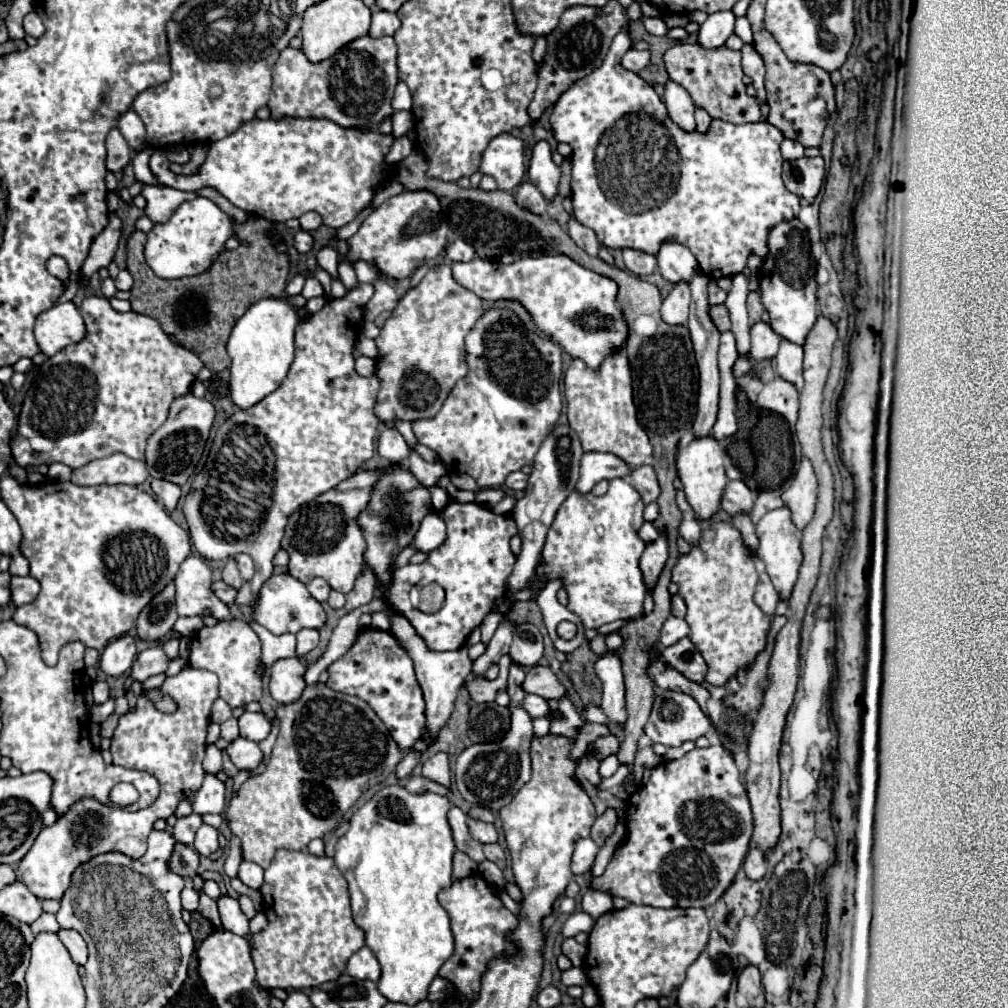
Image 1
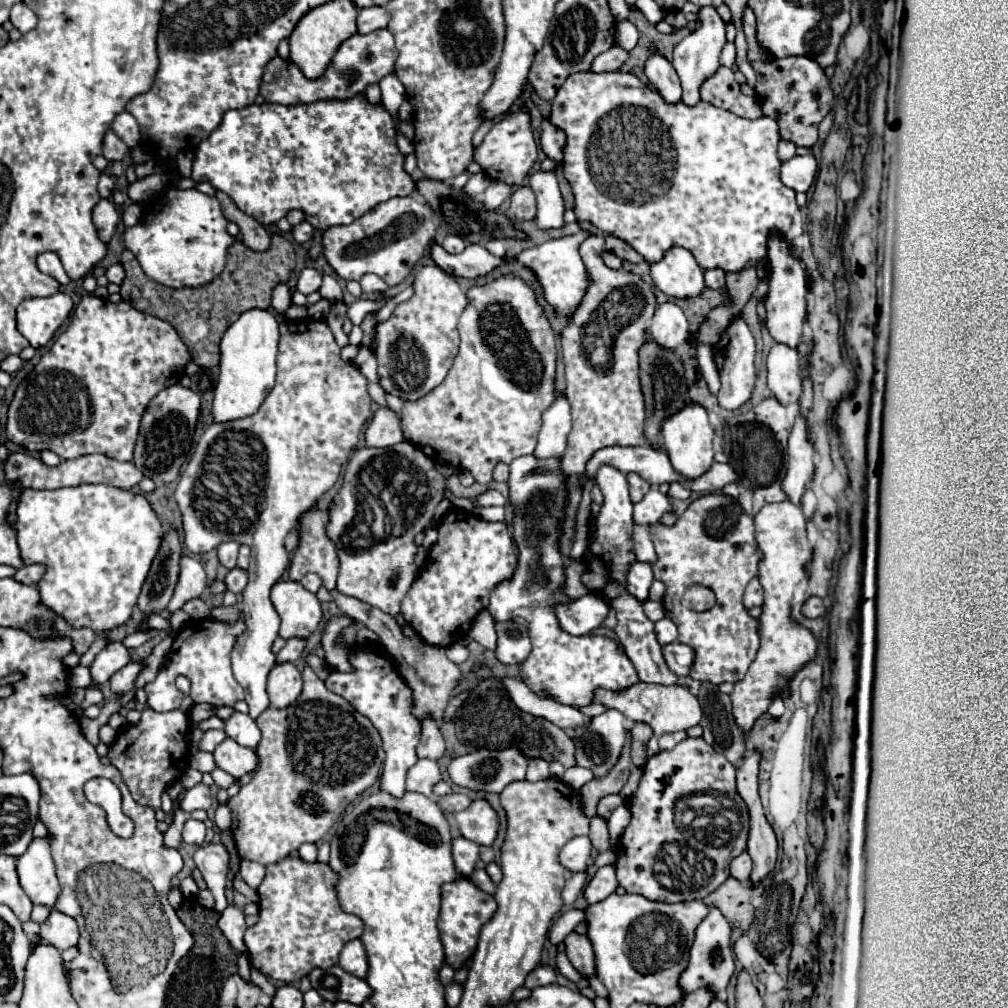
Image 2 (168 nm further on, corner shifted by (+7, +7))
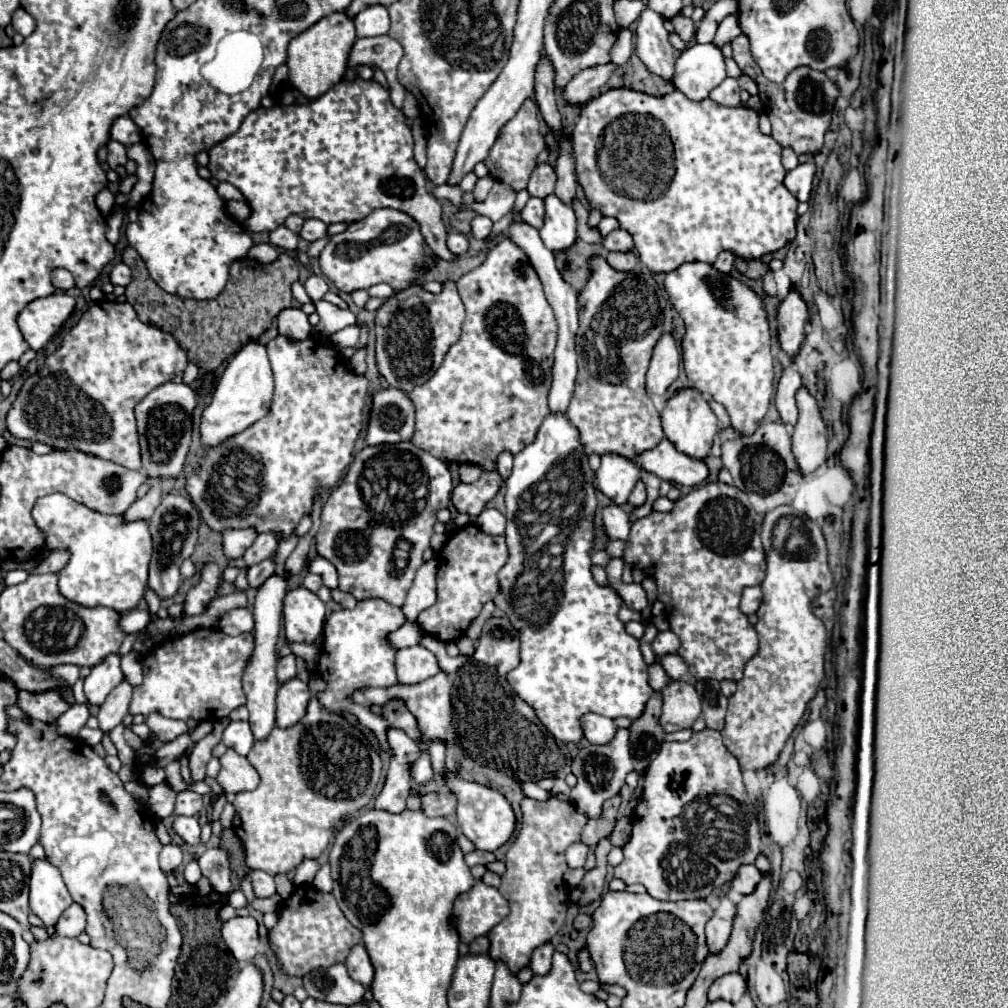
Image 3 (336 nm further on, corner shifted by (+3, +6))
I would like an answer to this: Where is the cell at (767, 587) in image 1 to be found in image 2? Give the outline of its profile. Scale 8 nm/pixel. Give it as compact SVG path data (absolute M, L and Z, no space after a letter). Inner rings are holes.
M752 579L744 591L744 607L750 609L750 607L756 607L756 605L762 605L762 595L764 595L764 589L760 585L758 579Z

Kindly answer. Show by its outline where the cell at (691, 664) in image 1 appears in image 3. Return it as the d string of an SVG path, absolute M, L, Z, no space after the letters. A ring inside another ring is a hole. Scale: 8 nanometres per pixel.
M680 654L660 656L660 664L664 666L664 670L668 672L668 676L672 680L680 680L686 674L686 670L688 670L688 666L686 666L686 662L684 662L684 658Z

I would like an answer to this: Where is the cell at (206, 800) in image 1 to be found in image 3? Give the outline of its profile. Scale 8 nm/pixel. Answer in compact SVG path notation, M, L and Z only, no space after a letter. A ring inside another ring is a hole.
M184 790L178 792L176 796L176 814L182 816L196 816L202 810L202 796L192 792L192 790Z

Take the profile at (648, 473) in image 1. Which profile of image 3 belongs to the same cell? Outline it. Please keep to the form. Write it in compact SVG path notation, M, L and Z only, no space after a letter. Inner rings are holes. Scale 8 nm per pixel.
M638 480L638 484L636 484L636 488L632 490L628 502L630 502L632 506L640 506L640 504L644 504L644 500L646 500L646 486L644 486L642 480Z

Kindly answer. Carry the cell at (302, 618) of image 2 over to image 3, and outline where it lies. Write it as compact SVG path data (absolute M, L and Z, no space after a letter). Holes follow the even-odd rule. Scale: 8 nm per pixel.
M294 588L284 598L284 632L288 642L312 644L324 626L324 602L306 588Z

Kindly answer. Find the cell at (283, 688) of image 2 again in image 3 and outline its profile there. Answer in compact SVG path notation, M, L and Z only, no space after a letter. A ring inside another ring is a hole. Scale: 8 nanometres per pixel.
M298 678L284 682L276 696L276 724L292 726L292 722L298 722L306 714L306 706L310 698L312 692L308 690L306 682Z

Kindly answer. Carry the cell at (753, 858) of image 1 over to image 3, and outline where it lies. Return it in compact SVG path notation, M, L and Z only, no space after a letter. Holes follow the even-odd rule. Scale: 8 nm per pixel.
M742 864L736 876L732 878L730 888L734 888L740 894L750 894L756 888L756 882L760 882L760 870L754 864Z

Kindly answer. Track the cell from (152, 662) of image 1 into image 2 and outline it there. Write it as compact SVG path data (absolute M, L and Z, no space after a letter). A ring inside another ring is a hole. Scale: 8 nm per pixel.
M130 661L124 669L120 669L112 679L110 679L110 689L116 695L126 695L128 691L134 689L134 681L142 669L142 661Z

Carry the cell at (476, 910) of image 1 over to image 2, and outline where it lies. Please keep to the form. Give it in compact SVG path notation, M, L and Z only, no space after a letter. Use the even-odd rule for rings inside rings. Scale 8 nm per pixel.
M458 879L452 883L442 885L442 905L440 905L440 917L438 917L438 931L446 953L446 963L454 969L462 967L464 961L476 951L478 933L484 923L488 923L496 913L496 899L484 891L480 891L470 879Z

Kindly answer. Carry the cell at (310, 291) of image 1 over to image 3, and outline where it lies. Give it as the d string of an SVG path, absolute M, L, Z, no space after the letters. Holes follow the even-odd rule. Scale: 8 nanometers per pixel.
M312 274L312 276L306 280L304 288L306 288L306 292L308 292L308 296L310 296L312 300L320 300L320 298L328 292L326 280L324 280L322 276L316 276L316 274Z

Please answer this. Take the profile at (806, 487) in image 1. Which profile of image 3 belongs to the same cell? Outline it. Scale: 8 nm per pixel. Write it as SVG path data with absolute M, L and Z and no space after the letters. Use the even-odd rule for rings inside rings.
M800 388L796 394L798 402L798 422L792 434L792 454L802 474L812 474L826 460L826 442L824 430L826 424L820 416L816 400L806 388Z

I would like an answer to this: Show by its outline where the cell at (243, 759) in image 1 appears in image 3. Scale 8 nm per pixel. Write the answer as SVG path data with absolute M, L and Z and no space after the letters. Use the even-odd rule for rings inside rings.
M228 748L226 754L220 758L220 772L216 780L224 788L224 792L244 792L244 790L254 790L260 782L260 774L256 768L248 762L246 756L236 754L236 750Z

